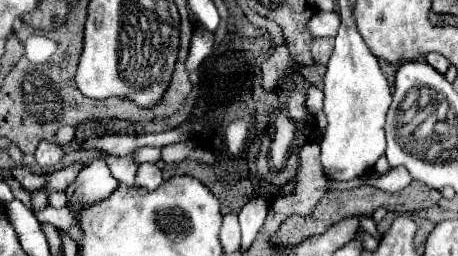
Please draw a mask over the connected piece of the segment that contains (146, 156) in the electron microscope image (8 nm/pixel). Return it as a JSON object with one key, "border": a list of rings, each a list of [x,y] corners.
{"border":[[[144,146],[144,148],[138,148],[134,150],[134,158],[138,164],[142,162],[160,162],[160,148],[154,148],[154,154],[152,154],[152,148],[150,146]]]}

